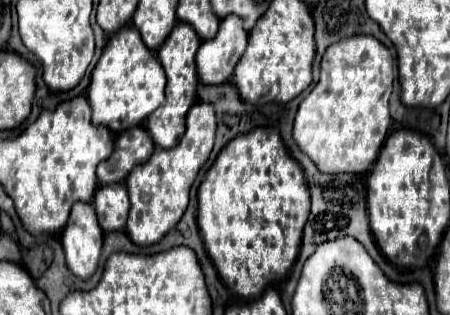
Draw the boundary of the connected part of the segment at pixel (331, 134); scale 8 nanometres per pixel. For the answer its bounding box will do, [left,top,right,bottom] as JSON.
[294,35,394,173]

